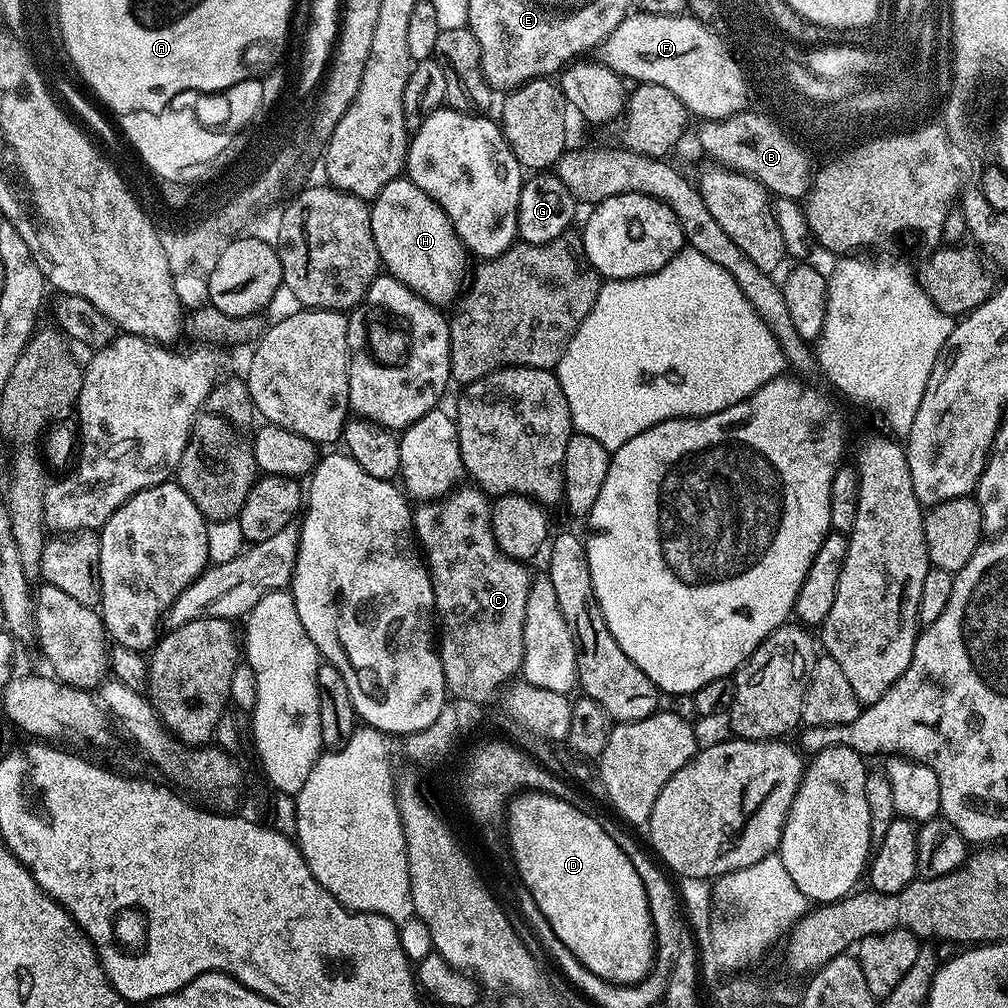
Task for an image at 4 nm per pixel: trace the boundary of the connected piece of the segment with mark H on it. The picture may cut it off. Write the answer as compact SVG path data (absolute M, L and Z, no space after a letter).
M397 178L382 186L370 204L370 226L374 246L378 246L380 262L387 275L437 306L451 305L461 295L469 253L442 206L418 190L412 180Z

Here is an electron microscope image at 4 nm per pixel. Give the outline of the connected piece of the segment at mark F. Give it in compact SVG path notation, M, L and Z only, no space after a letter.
M629 11L624 20L618 22L618 26L605 38L602 51L604 51L603 63L613 68L625 81L666 86L666 90L670 90L674 98L683 102L693 117L725 120L727 116L734 116L741 111L745 107L744 101L749 99L749 95L741 85L740 75L737 75L737 68L733 67L732 60L725 56L724 49L716 39L712 39L712 36L698 24L693 24L692 20L679 20L676 14Z

